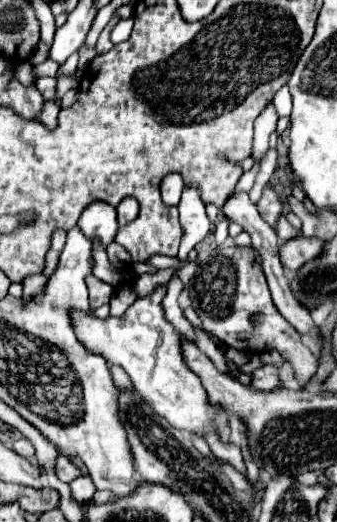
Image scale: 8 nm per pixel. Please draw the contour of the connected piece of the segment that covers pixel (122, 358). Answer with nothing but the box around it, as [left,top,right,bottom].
[70,284,228,442]

